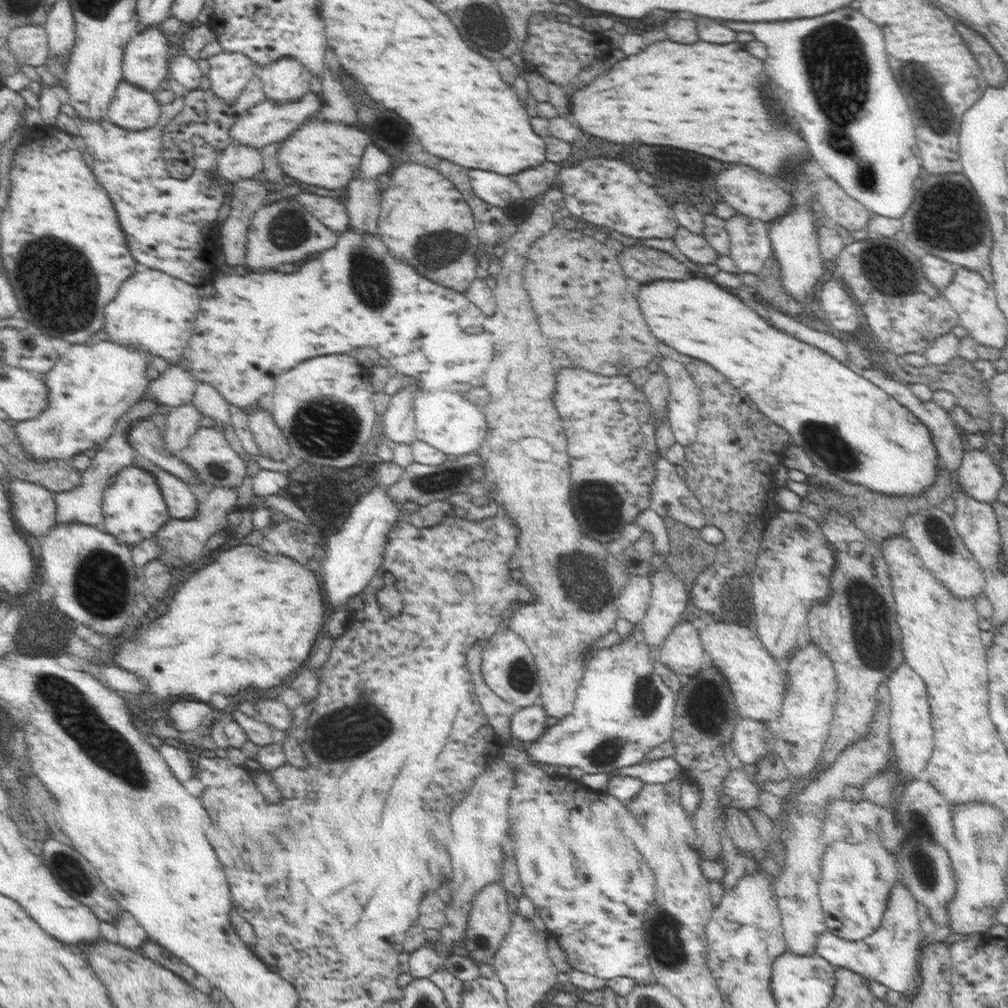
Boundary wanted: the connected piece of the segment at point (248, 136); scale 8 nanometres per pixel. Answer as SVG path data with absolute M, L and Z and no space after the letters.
M312 91L304 94L300 100L294 100L294 102L274 102L266 98L238 117L236 123L230 127L229 135L234 143L258 149L272 143L280 143L299 126L314 118L321 109L322 103L323 98Z

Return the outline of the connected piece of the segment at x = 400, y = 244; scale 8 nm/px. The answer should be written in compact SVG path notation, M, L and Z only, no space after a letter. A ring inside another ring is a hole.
M408 162L392 168L389 185L381 192L381 208L378 216L379 239L392 256L408 262L416 262L416 248L424 246L422 238L438 236L448 230L464 232L474 228L474 217L470 205L461 192L443 174L432 168Z

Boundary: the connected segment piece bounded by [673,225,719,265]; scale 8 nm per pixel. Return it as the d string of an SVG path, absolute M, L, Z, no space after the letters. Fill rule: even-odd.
M682 225L675 230L673 241L681 256L686 256L698 265L715 264L719 255L703 235L690 232Z

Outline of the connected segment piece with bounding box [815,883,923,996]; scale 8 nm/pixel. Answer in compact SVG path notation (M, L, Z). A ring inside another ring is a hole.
M896 883L889 894L884 920L868 939L846 941L827 931L818 936L815 954L825 958L836 967L850 969L870 981L878 981L898 996L912 989L915 981L918 959L916 951L921 943L920 923L922 919L923 910L916 901L916 897L908 891L906 885Z

